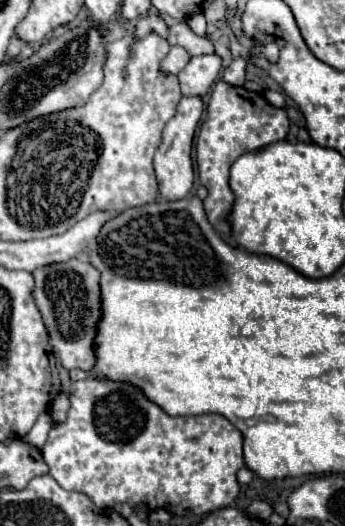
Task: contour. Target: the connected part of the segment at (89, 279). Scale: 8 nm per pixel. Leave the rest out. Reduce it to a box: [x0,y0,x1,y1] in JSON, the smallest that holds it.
[32,258,102,370]

